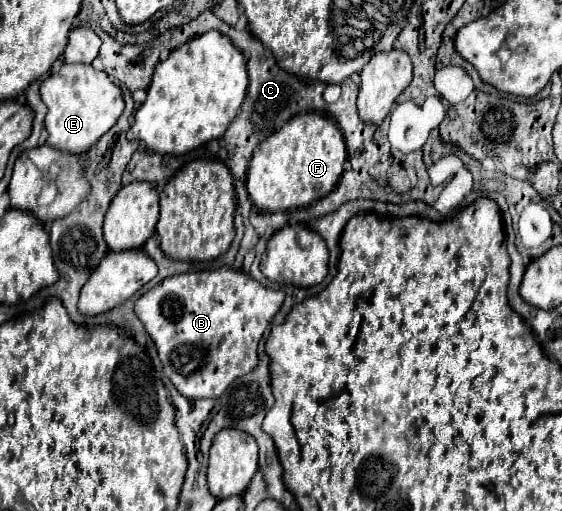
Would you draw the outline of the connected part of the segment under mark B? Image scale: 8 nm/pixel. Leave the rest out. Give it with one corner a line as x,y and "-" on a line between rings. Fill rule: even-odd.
220,267
168,277
134,305
156,343
164,375
186,399
218,399
232,381
256,367
258,343
284,303
284,291
268,289
244,271

